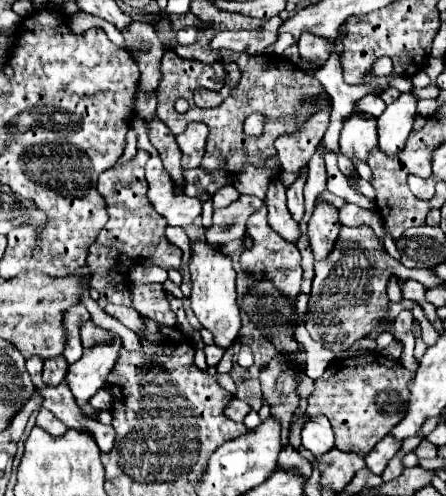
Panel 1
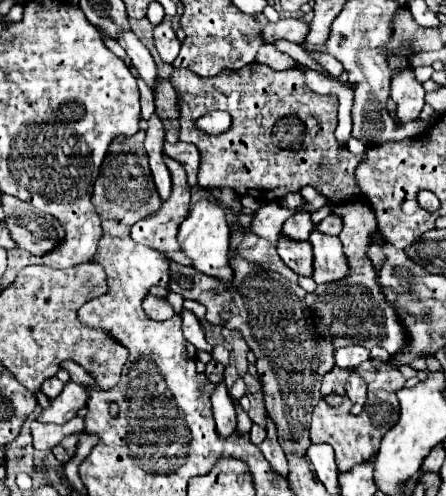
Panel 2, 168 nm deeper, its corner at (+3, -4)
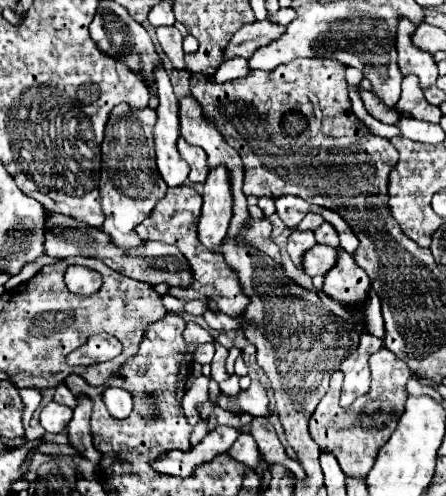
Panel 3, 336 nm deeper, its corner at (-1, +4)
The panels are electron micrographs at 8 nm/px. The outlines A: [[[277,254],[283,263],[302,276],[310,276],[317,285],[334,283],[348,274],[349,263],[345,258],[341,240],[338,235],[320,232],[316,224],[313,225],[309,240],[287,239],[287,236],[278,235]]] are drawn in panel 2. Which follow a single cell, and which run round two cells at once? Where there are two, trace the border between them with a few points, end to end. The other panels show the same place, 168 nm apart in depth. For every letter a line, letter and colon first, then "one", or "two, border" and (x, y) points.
A: two, border (309, 240), (312, 246), (311, 276)

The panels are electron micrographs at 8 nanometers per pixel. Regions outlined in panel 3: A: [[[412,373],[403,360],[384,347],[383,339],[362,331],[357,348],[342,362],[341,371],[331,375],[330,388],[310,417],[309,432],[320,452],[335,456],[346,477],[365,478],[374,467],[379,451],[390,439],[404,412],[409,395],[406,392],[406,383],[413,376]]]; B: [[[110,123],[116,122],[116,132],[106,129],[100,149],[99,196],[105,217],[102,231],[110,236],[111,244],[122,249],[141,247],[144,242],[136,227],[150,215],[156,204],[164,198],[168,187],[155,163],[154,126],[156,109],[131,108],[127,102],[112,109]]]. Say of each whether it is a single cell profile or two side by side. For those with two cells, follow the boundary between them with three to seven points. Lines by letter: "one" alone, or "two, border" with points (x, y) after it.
A: two, border (383, 347), (369, 359), (368, 391), (350, 405), (343, 406), (338, 401), (341, 371)
B: one

